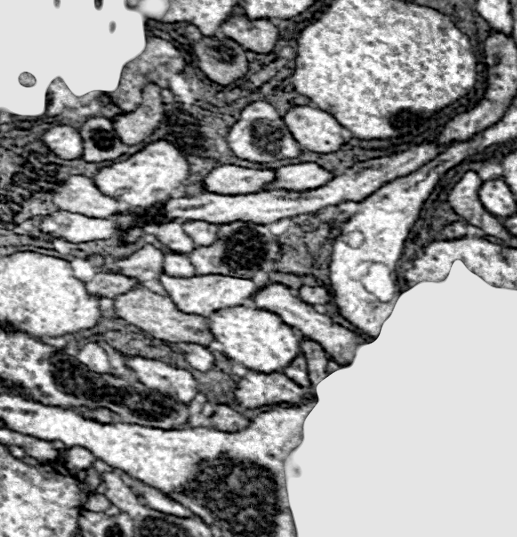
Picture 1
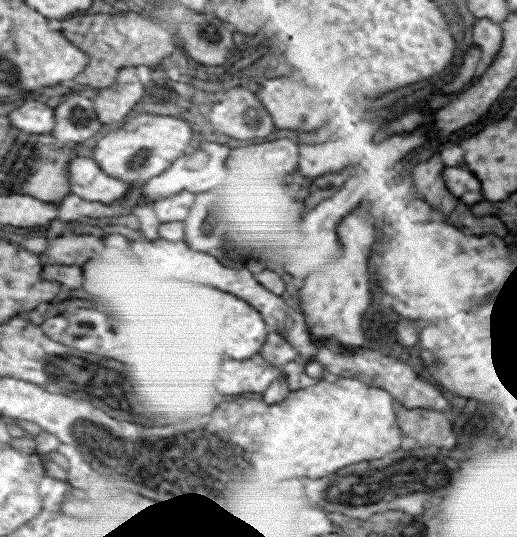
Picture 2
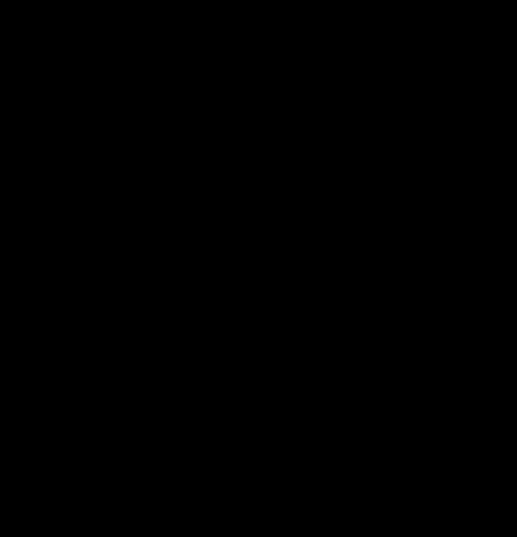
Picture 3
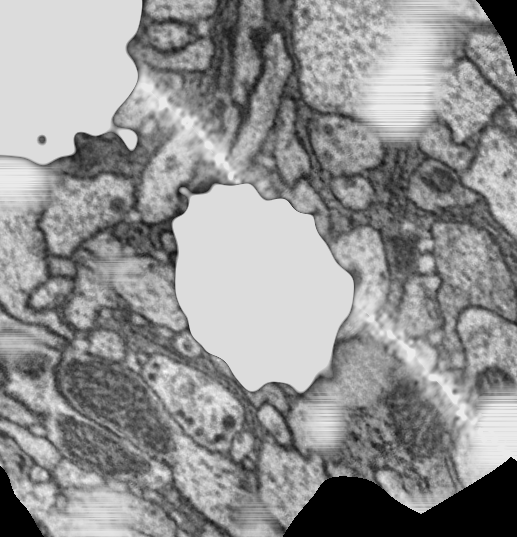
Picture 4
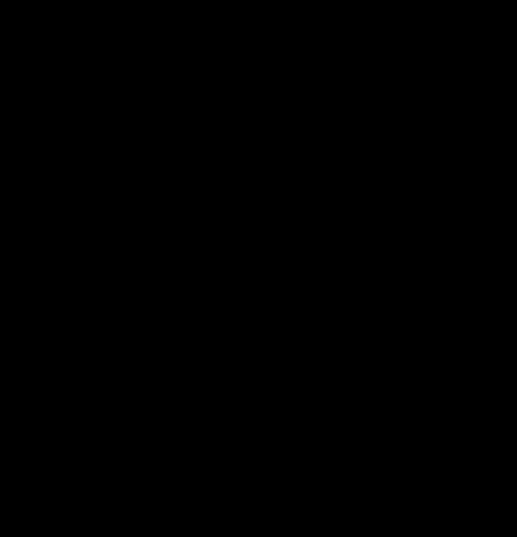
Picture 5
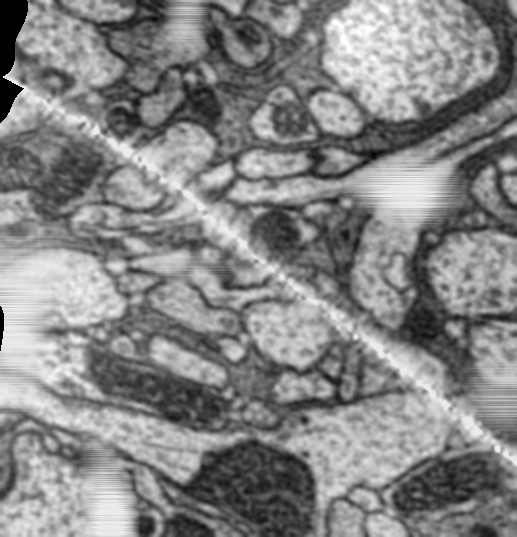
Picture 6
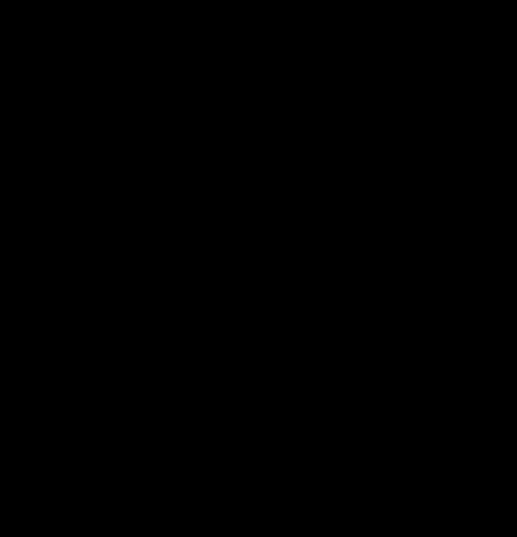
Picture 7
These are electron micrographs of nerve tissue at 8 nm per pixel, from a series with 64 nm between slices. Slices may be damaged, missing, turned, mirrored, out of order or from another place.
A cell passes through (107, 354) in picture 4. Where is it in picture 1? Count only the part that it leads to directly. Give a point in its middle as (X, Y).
(226, 419)

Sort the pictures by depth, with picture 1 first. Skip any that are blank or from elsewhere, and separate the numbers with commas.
1, 6, 2, 4

